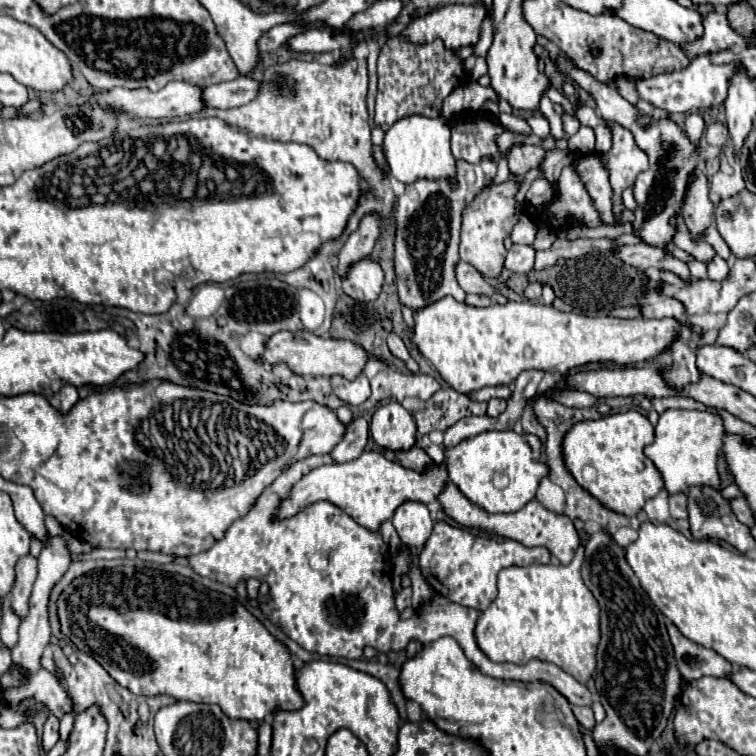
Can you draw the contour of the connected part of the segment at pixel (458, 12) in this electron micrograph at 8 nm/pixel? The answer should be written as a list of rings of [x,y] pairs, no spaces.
[[[438,6],[430,14],[416,18],[402,36],[416,44],[442,38],[446,48],[464,48],[478,42],[478,30],[484,16],[486,10],[482,6]]]

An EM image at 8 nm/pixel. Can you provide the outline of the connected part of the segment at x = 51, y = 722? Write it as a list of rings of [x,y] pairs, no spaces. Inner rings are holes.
[[[54,714],[48,716],[46,724],[44,724],[44,734],[42,734],[42,750],[48,752],[56,742],[58,742],[58,718]]]

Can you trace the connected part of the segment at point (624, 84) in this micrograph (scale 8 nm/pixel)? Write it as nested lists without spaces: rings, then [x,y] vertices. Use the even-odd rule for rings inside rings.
[[[616,78],[614,80],[614,86],[616,90],[620,90],[620,96],[626,98],[630,104],[636,104],[638,102],[638,94],[636,94],[636,84],[628,78]]]

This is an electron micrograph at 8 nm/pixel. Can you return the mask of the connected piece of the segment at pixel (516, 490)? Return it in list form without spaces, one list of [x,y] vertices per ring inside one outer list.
[[[512,430],[482,432],[454,448],[428,444],[422,450],[434,462],[444,462],[450,472],[450,482],[456,484],[470,502],[484,506],[486,512],[508,514],[524,508],[536,496],[540,480],[548,476],[548,466],[544,462],[538,464],[542,442],[534,434],[516,434]]]

